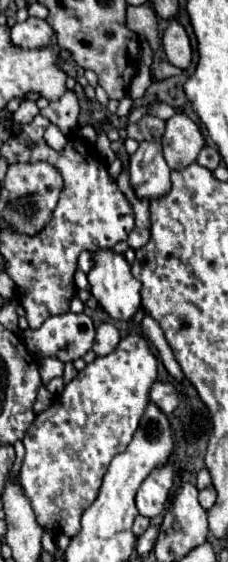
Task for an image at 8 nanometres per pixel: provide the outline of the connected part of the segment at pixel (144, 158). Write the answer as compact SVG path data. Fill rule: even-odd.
M142 142L130 156L128 172L136 196L152 200L170 190L170 168L162 156L160 142Z

